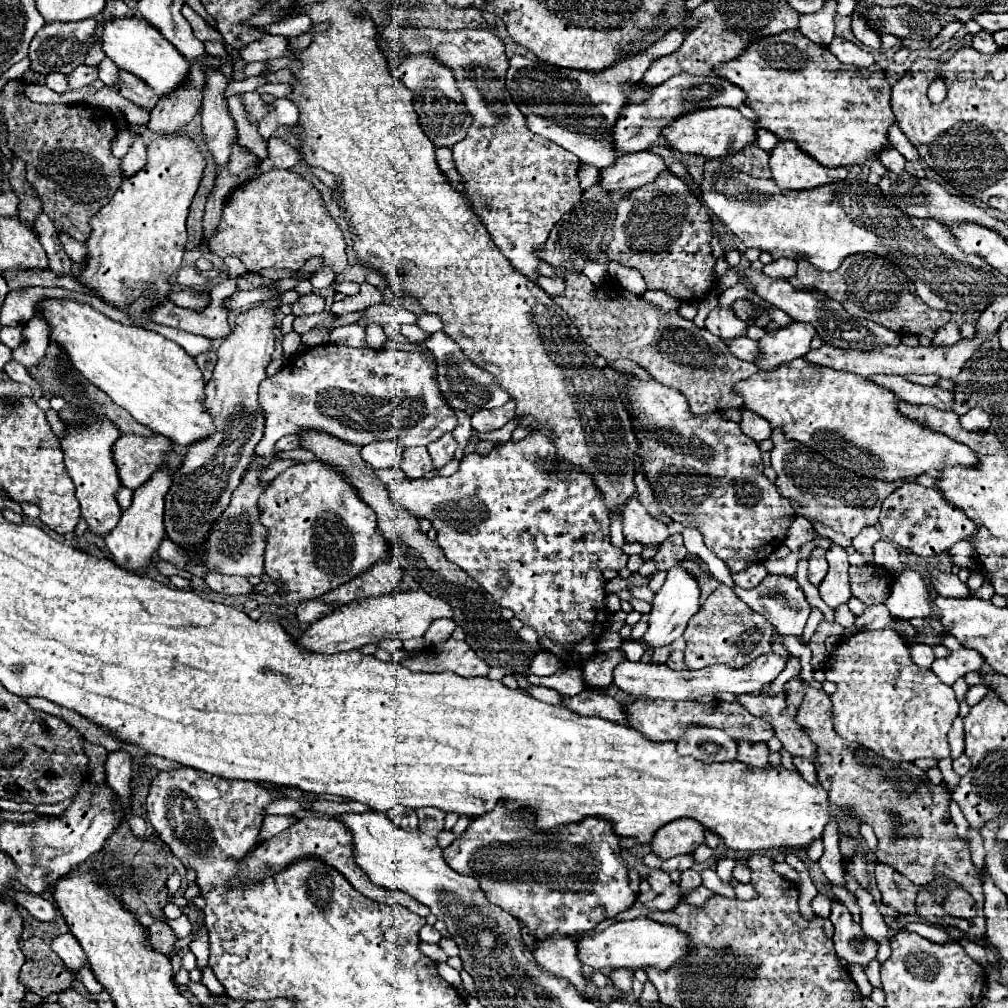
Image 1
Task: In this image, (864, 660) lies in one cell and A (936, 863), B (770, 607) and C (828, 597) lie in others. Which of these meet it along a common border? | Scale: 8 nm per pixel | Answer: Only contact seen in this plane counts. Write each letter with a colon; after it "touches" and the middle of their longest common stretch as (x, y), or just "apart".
A: touches (858, 742)
B: apart
C: apart

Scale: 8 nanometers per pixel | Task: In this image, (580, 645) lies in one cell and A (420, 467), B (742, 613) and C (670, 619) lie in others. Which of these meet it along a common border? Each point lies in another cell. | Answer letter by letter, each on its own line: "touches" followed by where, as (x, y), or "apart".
A: touches (414, 478)
B: apart
C: apart

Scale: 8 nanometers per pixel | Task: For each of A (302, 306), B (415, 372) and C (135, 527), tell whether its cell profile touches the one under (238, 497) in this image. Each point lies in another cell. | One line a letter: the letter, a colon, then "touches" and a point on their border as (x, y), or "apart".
A: apart
B: touches (256, 462)
C: touches (157, 547)

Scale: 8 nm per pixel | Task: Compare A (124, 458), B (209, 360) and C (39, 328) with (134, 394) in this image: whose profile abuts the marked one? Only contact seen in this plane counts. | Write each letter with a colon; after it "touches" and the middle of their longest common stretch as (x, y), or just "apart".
A: touches (167, 438)
B: touches (199, 370)
C: touches (46, 325)

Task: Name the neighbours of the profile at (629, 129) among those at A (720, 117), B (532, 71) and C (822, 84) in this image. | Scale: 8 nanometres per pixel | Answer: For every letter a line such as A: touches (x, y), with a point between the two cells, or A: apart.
A: touches (686, 114)
B: touches (614, 126)
C: touches (733, 84)

